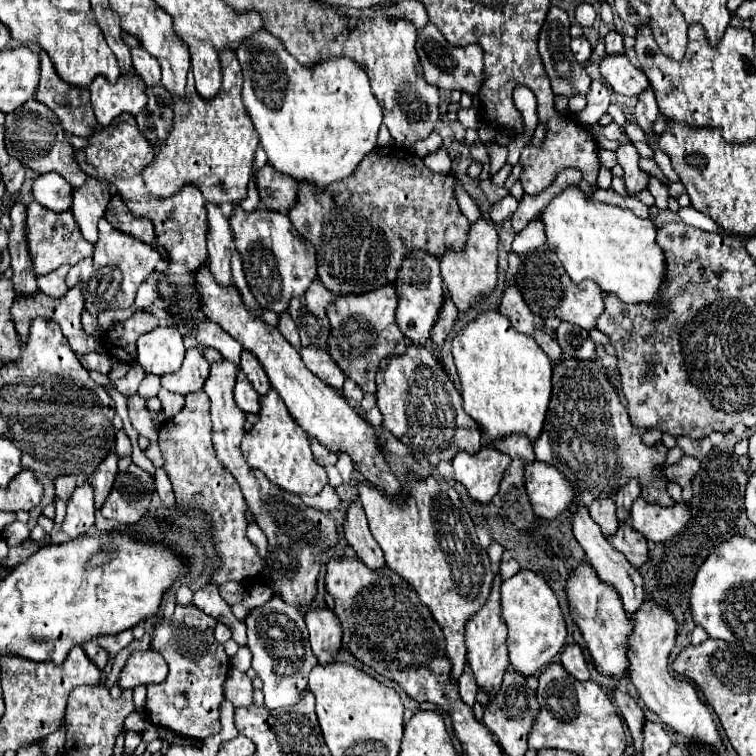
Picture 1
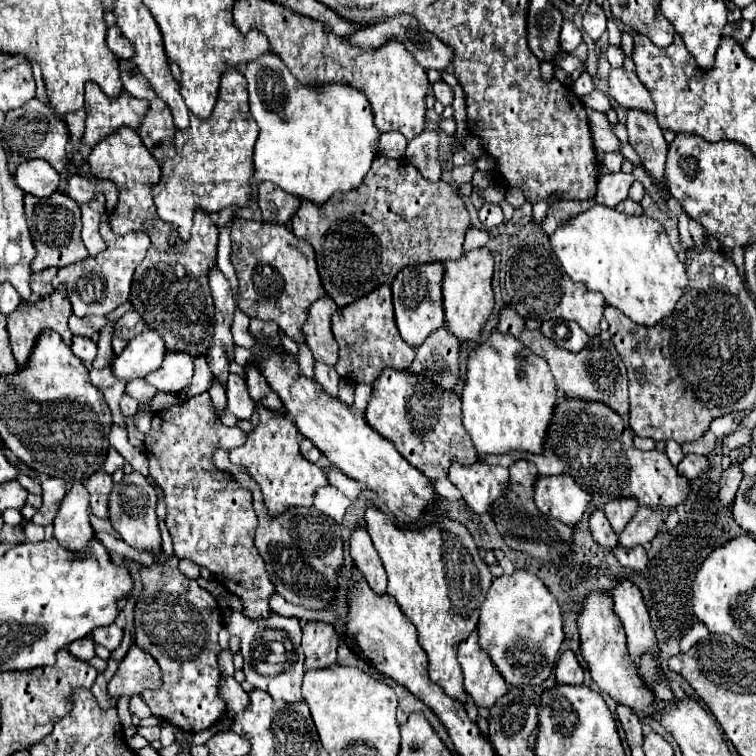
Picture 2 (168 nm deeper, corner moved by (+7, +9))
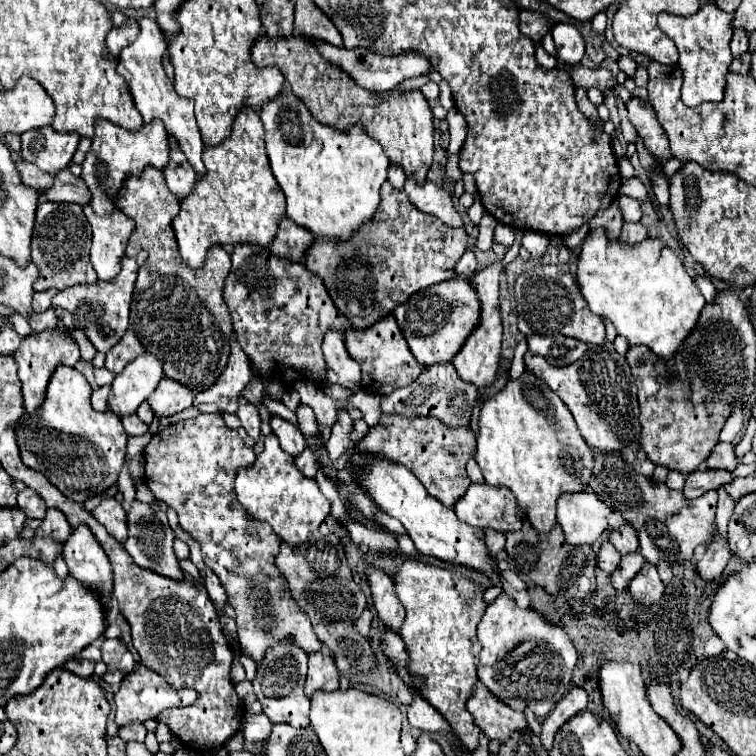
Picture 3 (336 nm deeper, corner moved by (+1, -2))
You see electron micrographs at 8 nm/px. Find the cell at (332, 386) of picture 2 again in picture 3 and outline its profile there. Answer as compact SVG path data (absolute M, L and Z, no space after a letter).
M338 409L338 419L332 425L332 435L326 443L328 455L332 461L336 461L340 455L344 455L352 447L352 419L346 409Z

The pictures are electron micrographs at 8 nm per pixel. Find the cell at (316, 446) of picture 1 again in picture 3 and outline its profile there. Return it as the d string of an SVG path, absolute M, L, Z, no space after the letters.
M308 447L296 457L296 465L298 465L298 469L300 469L306 477L314 477L316 471L318 471L318 465L316 465L316 459L314 459L314 453L312 453Z

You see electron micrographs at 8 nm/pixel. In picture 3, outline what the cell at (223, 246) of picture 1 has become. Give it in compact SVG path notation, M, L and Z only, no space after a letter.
M236 335L232 337L230 347L232 347L232 351L230 351L226 369L220 373L218 381L210 389L195 391L194 406L201 403L216 403L226 413L238 411L238 395L250 383L252 371L250 371L248 355L238 347Z

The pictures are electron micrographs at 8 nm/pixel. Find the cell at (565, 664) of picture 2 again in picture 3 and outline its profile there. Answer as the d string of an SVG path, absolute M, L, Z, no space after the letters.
M572 687L570 693L566 693L566 697L562 701L556 703L554 711L548 713L548 717L542 723L542 745L546 747L546 751L552 749L552 741L554 741L554 733L558 731L558 727L562 727L562 723L566 723L566 719L574 717L578 711L584 711L588 703L588 695L584 687Z

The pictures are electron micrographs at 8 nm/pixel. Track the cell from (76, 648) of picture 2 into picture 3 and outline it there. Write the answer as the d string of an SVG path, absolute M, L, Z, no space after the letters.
M70 659L68 663L66 663L66 669L70 669L72 673L76 673L76 675L80 675L80 677L92 677L92 673L94 673L94 661L88 661L88 659Z

